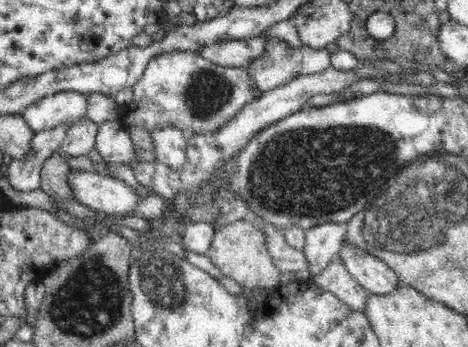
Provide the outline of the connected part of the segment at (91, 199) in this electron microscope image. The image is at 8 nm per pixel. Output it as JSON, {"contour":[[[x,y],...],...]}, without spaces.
{"contour":[[[73,170],[68,182],[77,201],[107,215],[128,216],[141,201],[136,190],[114,176]]]}

